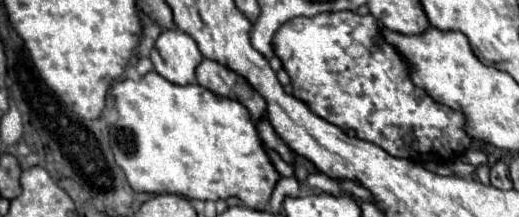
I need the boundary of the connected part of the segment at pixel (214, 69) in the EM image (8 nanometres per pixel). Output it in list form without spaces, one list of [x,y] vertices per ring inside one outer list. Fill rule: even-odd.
[[[211,59],[201,61],[201,65],[197,67],[197,83],[219,97],[239,101],[243,107],[247,107],[255,123],[267,117],[265,99],[241,75],[225,69],[217,61]]]

